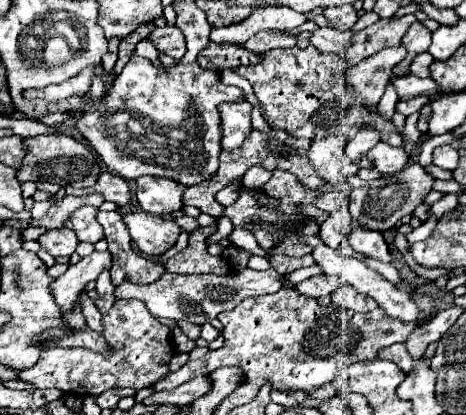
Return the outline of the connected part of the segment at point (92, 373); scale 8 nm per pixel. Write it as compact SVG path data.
M116 300L108 314L102 316L102 336L112 348L112 356L106 358L86 348L50 348L44 350L32 368L20 370L18 380L28 382L34 388L58 388L64 394L98 396L110 388L146 388L156 384L164 374L168 374L168 364L174 356L172 332L168 326L158 322L140 300Z

